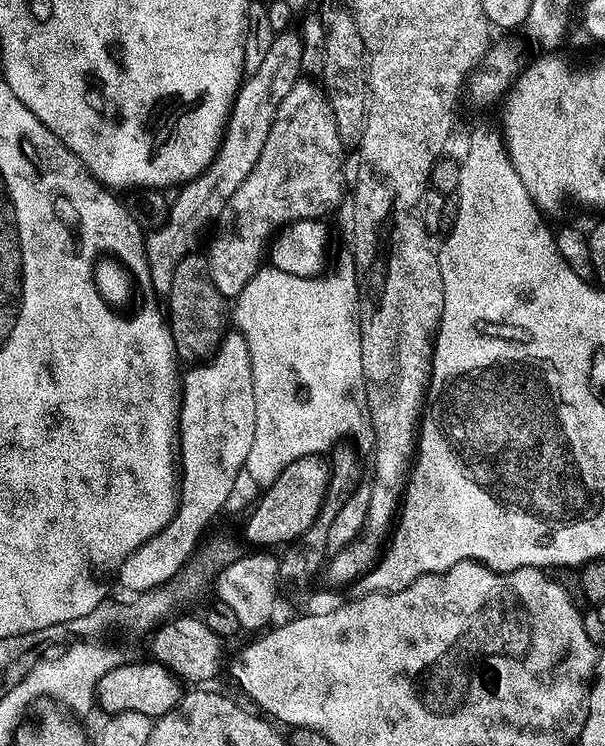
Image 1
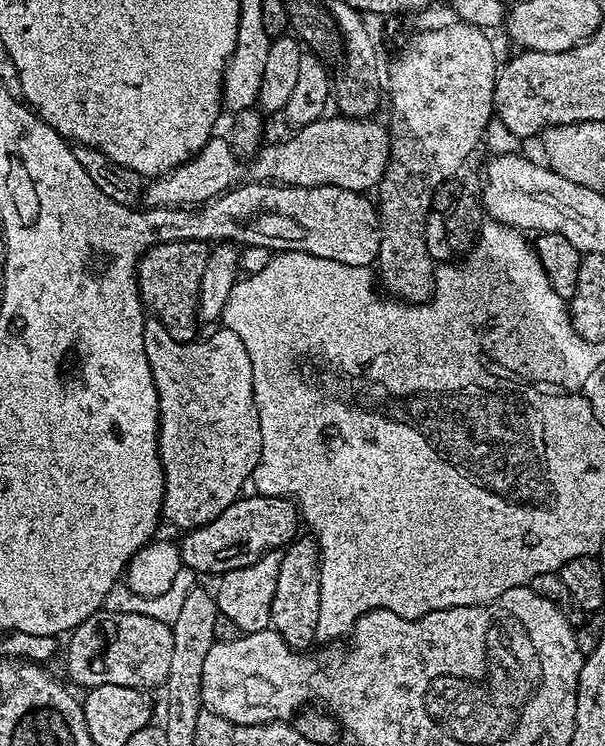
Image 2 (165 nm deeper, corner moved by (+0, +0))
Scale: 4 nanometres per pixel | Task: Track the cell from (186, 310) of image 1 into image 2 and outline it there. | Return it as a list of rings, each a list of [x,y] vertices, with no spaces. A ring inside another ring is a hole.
[[[173,240],[156,242],[141,255],[136,266],[140,285],[140,300],[153,317],[165,324],[168,335],[176,342],[197,339],[197,308],[200,305],[200,279],[209,258],[209,245],[202,240]]]

